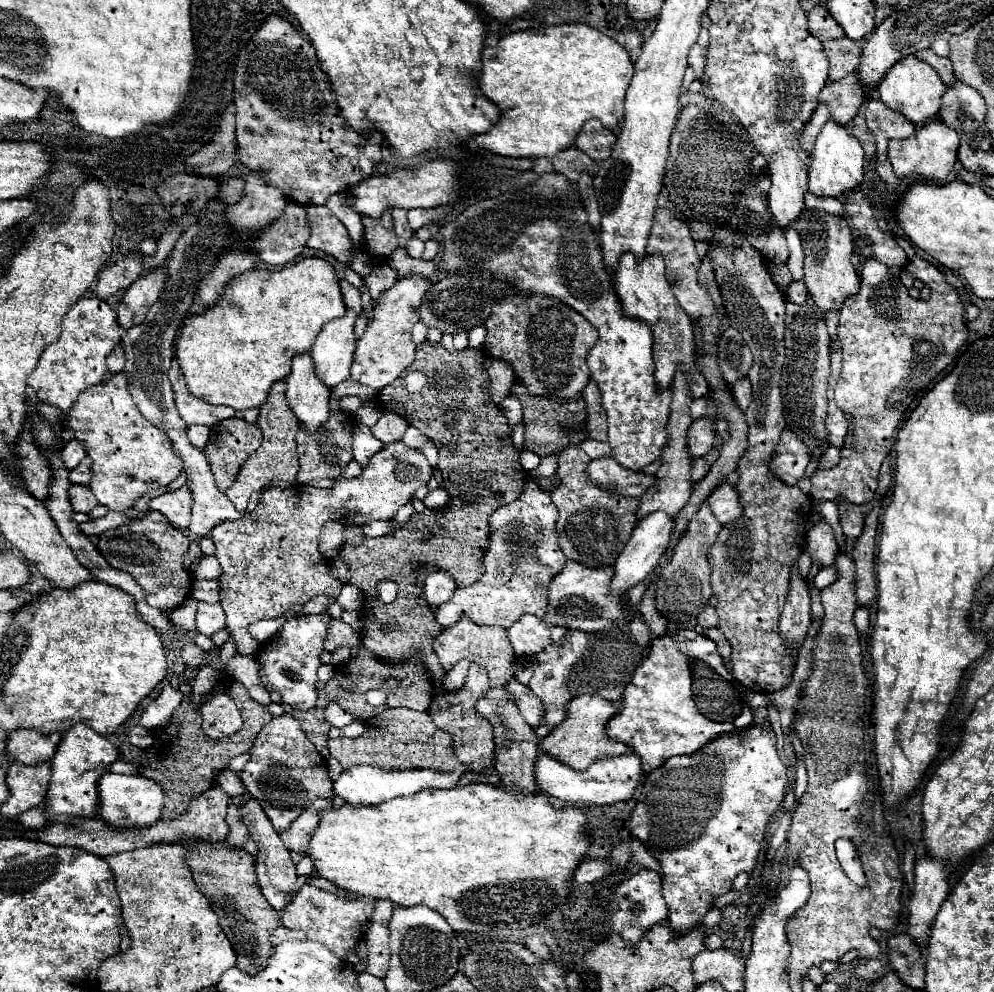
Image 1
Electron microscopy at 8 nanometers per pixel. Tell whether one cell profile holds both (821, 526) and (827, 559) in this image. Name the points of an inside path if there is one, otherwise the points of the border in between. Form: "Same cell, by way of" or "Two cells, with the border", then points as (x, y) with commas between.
Same cell, by way of (821, 543)

